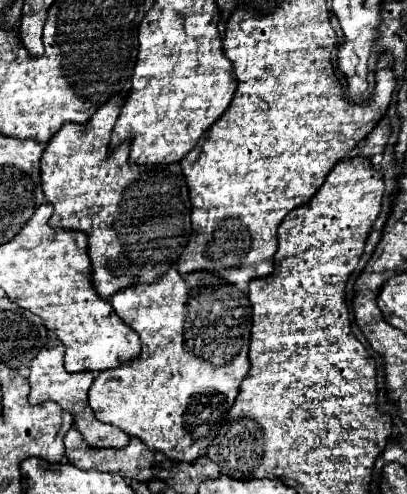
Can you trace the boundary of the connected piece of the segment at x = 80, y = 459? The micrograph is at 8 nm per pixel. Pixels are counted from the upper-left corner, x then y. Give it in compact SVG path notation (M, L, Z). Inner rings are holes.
M72 427L66 437L64 437L64 445L66 445L66 459L78 467L78 469L106 469L106 471L120 471L120 451L100 451L90 447L82 435L78 433L76 427Z

